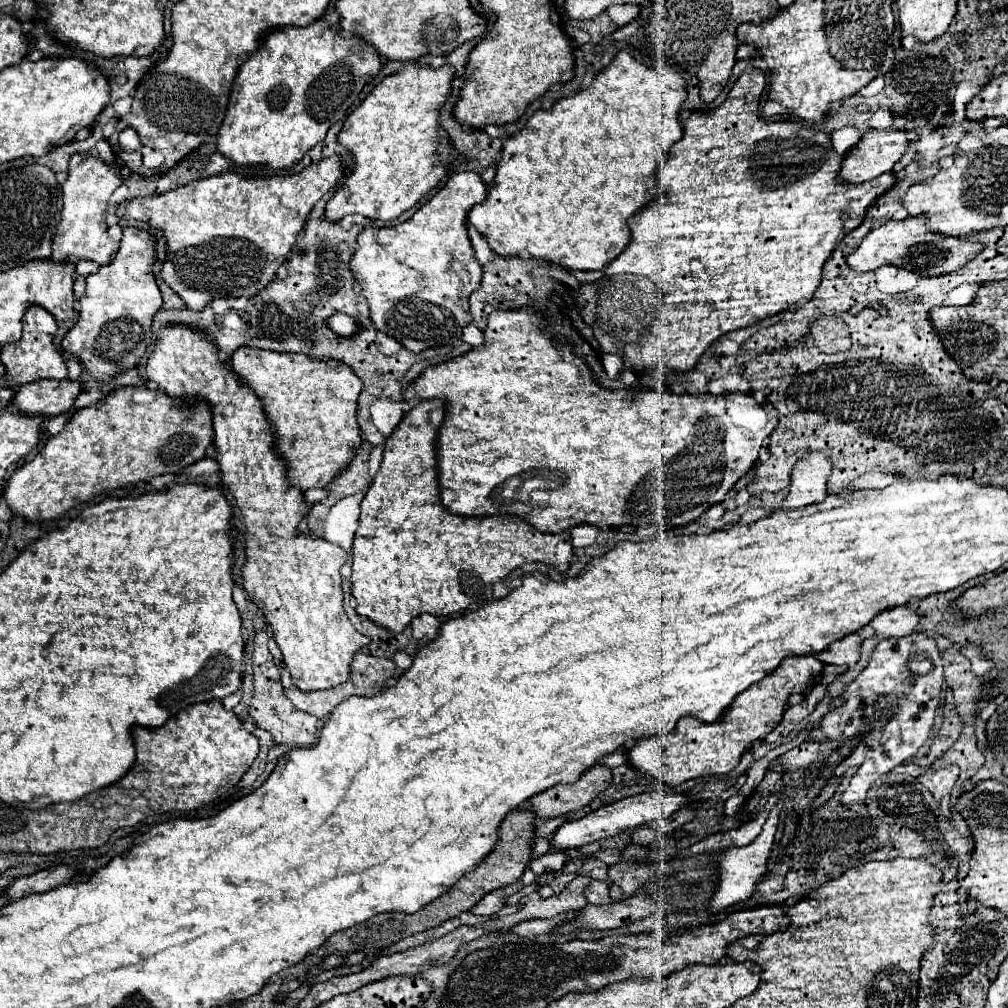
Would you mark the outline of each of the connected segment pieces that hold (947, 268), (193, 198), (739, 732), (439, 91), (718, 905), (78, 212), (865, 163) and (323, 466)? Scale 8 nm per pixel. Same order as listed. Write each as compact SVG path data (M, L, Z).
M916 216L906 220L886 220L880 226L872 228L868 236L862 240L858 250L848 256L848 264L854 270L866 272L876 270L884 264L900 266L906 270L912 270L920 276L936 276L936 274L950 274L958 268L962 268L966 262L970 262L974 256L978 256L984 248L980 242L970 242L966 236L946 236L946 234L934 234L926 226L928 218Z
M338 156L324 158L306 170L292 176L268 176L268 178L244 178L236 172L226 172L210 178L196 180L160 196L134 198L122 202L116 208L118 218L140 220L162 232L168 246L168 258L162 264L164 282L184 300L186 308L202 310L216 298L252 298L264 286L268 286L278 266L290 254L298 232L302 230L314 204L344 176L344 166Z
M786 656L770 676L744 690L716 722L708 724L698 722L698 718L684 716L670 734L638 740L628 750L628 760L634 768L662 780L670 788L676 788L692 778L724 776L738 766L742 754L756 740L766 738L766 734L778 726L788 704L788 696L794 692L808 692L808 688L822 674L822 668L824 664L814 656Z
M408 64L400 72L386 76L364 100L362 104L346 118L342 130L338 132L338 142L354 156L354 170L346 178L342 192L340 188L326 204L326 220L338 222L348 214L360 214L370 220L394 220L406 210L414 208L420 198L424 198L446 174L450 160L456 158L452 150L450 136L442 126L438 126L438 108L444 104L452 88L454 70L442 66L432 70L420 64Z
M772 810L770 812L770 818L766 820L760 836L748 844L748 846L742 846L742 848L728 848L722 856L720 856L720 882L718 882L718 888L716 888L716 894L712 898L712 904L710 904L710 912L722 912L730 906L736 906L744 900L748 900L754 892L754 884L758 882L758 878L766 872L766 860L770 856L770 850L772 850L772 842L774 842L774 834L776 834L776 826L778 826L778 810Z
M74 154L70 158L70 174L62 184L64 190L64 208L60 214L60 222L56 226L56 234L52 238L52 262L78 262L92 260L100 266L112 262L118 242L108 238L106 228L102 226L104 212L112 192L122 184L120 174L114 174L112 168L100 158L90 158L82 154Z
M868 130L844 156L838 180L842 184L862 184L890 172L906 152L908 142L904 130Z
M238 348L232 358L234 372L264 404L266 418L274 434L274 450L286 464L286 478L292 486L306 492L310 488L324 488L332 478L342 472L354 458L354 452L362 444L362 432L356 422L356 402L360 396L360 378L350 366L336 360L312 360L300 354L268 352L258 348Z

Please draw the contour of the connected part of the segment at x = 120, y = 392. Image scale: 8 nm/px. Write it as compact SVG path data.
M120 386L94 406L76 410L64 430L50 436L32 462L16 468L6 484L4 500L14 516L28 522L58 520L76 504L88 502L98 494L114 492L136 482L150 482L160 474L178 474L206 454L212 438L212 416L206 404L190 406L184 404L182 398L174 400L162 390L150 390L148 386Z

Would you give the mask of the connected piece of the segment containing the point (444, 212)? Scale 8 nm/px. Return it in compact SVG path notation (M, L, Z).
M458 172L454 176L448 178L448 182L444 184L444 188L438 190L436 196L432 196L422 208L416 210L416 214L406 220L404 224L398 224L398 226L392 226L392 228L364 228L358 236L358 250L354 252L352 260L350 260L350 268L354 274L358 274L358 282L362 284L362 294L366 296L368 300L368 306L370 306L370 320L374 322L374 326L396 338L404 348L412 350L412 352L420 352L424 348L434 348L434 346L456 346L462 342L462 330L464 326L468 326L472 322L472 314L470 314L470 304L468 304L468 298L474 290L480 288L480 280L482 280L482 266L480 262L476 260L474 256L474 250L472 250L472 244L470 244L470 238L468 238L468 228L464 226L466 224L466 214L476 206L476 204L482 204L486 202L488 198L488 186L484 184L484 180L480 178L478 172Z

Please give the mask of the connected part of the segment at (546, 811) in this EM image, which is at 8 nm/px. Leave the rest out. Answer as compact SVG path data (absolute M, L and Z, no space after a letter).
M592 766L572 784L558 784L548 788L534 798L530 798L530 810L536 818L556 818L568 812L580 810L590 804L602 790L606 790L612 782L610 768Z

